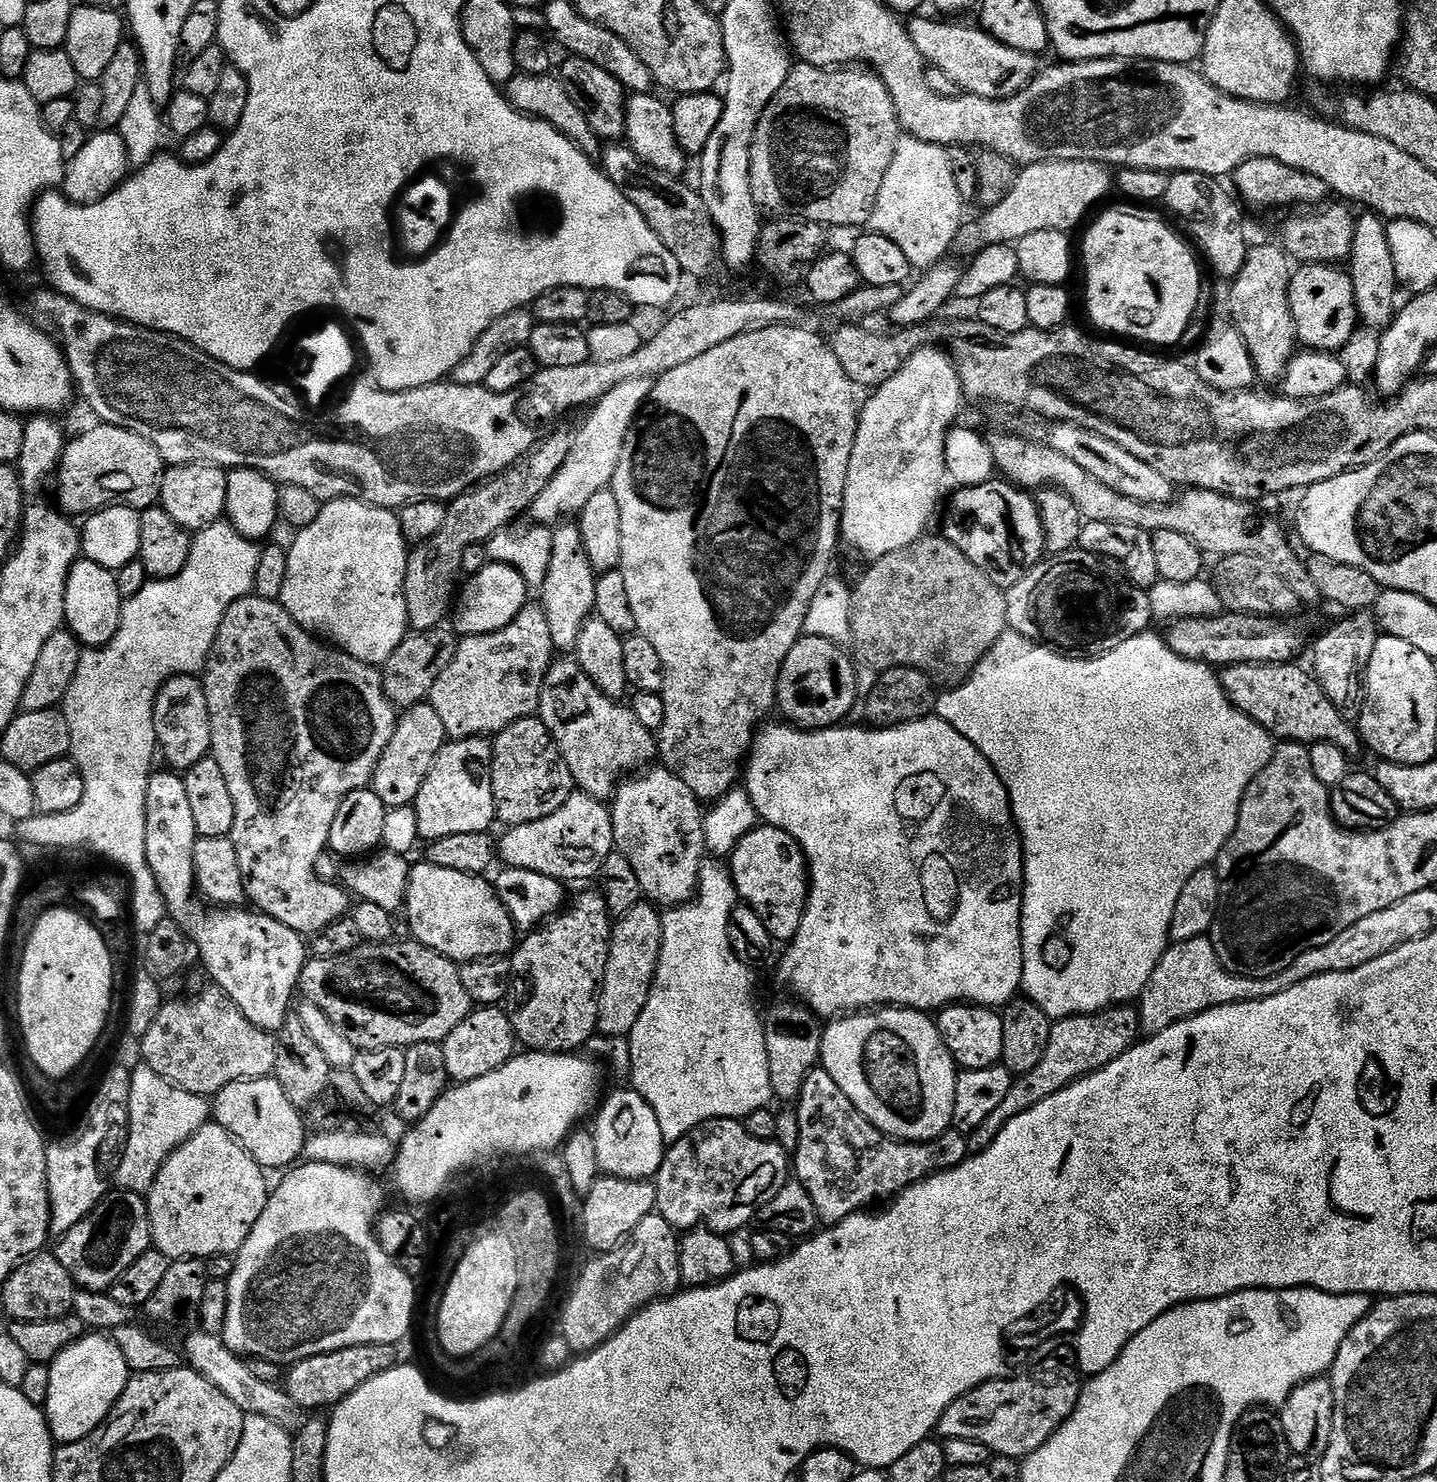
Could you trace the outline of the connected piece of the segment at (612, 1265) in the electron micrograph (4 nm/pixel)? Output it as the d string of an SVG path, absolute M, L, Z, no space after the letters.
M659 1214L642 1218L626 1239L608 1252L601 1252L591 1257L593 1260L580 1272L568 1301L564 1304L564 1313L560 1316L559 1335L566 1338L573 1353L592 1352L600 1344L605 1344L619 1328L640 1309L663 1300L675 1293L681 1287L680 1279L680 1236L677 1229L666 1222Z

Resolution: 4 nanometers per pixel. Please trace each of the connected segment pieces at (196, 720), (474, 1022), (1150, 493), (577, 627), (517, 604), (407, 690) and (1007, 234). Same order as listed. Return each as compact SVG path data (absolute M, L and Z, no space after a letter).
M195 675L171 676L160 688L158 698L154 702L154 730L156 731L156 742L159 755L169 769L183 774L190 766L202 762L212 751L212 719L210 710L206 706L206 694L203 683Z
M480 1006L472 1011L442 1042L446 1056L446 1070L453 1081L463 1082L482 1078L498 1070L511 1060L518 1048L515 1032L508 1020L507 1011L500 1006Z
M1052 422L1047 427L1048 429L1042 436L1043 443L1058 450L1058 454L1066 454L1066 458L1078 462L1078 466L1082 466L1082 470L1086 470L1086 474L1098 478L1098 482L1102 482L1102 486L1110 486L1110 490L1131 500L1137 500L1139 504L1167 506L1172 503L1174 485L1170 478L1166 478L1166 474L1158 474L1158 470L1154 470L1154 466L1142 462L1142 458L1134 458L1134 454L1130 454L1130 450L1118 446L1118 442L1097 432L1086 430L1078 424Z
M561 523L553 531L552 537L554 554L550 554L550 570L546 574L546 582L538 589L538 603L550 626L553 649L557 653L568 654L575 649L582 626L596 611L594 586L598 573L590 566L590 558L586 558L586 546L582 546L580 529L575 523Z
M487 563L478 573L467 577L466 583L459 589L454 600L454 628L461 637L490 634L502 630L514 620L530 600L530 589L527 582L514 570L505 564Z
M439 626L425 632L413 631L405 636L398 650L394 650L394 654L390 654L390 658L383 664L380 681L393 708L403 710L425 703L431 697L434 682L438 682L438 674L450 666L456 653L457 633L451 627L446 627Z
M1047 160L1021 167L1010 194L992 208L984 208L977 220L969 219L956 235L955 247L975 254L995 244L1015 245L1038 230L1071 233L1072 228L1085 223L1084 215L1113 188L1113 169L1099 160Z

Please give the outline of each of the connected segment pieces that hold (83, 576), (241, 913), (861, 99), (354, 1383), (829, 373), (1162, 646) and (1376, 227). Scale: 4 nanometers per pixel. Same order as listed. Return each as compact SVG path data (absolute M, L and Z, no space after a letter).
M83 558L76 561L67 578L64 619L69 631L85 647L104 647L113 640L121 622L124 598L118 592L115 573Z
M172 770L163 771L153 771L146 786L146 862L150 862L150 874L154 874L154 882L158 882L167 915L178 922L178 926L182 926L194 946L198 946L199 963L204 964L208 971L208 976L212 979L209 981L222 989L232 999L234 1006L238 1006L238 1010L242 1010L242 1014L246 1014L246 1018L254 1022L254 1026L275 1034L288 1020L292 1010L292 995L297 995L300 975L310 959L309 945L299 932L290 930L290 926L282 926L282 922L262 912L249 910L244 906L209 906L203 899L196 897L198 889L194 874L194 846L198 837L194 813L186 794L183 775Z
M797 63L786 82L782 82L782 90L770 98L754 134L750 190L756 207L776 218L799 218L809 224L833 224L836 228L867 225L878 202L878 190L882 190L882 178L886 178L901 142L894 98L875 72L864 66L815 68Z
M368 1343L362 1346L346 1346L342 1350L334 1350L326 1354L314 1354L310 1358L302 1358L297 1364L291 1365L287 1369L288 1377L282 1380L282 1387L285 1392L298 1402L302 1410L324 1410L320 1408L331 1409L333 1406L341 1404L354 1390L358 1390L366 1381L372 1380L379 1373L392 1368L388 1364L388 1344Z
M775 324L772 328L754 328L751 332L743 332L741 336L730 338L726 342L722 342L722 346L714 346L714 350L706 350L706 354L701 354L700 357L692 359L691 362L685 362L684 365L659 376L652 385L652 393L649 394L640 409L640 415L636 417L636 421L632 423L632 428L626 434L626 442L622 446L622 458L618 458L618 470L614 470L614 478L610 485L614 498L618 498L618 510L622 514L622 562L618 570L622 574L622 578L626 578L626 595L630 598L630 610L634 610L636 632L646 637L653 644L658 658L662 658L662 670L664 671L662 695L666 706L666 718L658 733L658 756L663 767L668 768L674 774L678 774L678 778L682 778L682 782L686 782L686 786L690 786L690 790L694 790L694 794L701 802L718 801L732 788L737 787L742 776L742 765L745 763L746 757L753 747L754 737L765 719L763 716L771 708L777 707L776 685L780 682L780 666L803 633L806 610L810 610L810 602L814 602L814 594L818 594L818 586L822 586L822 582L827 580L833 571L832 555L836 552L836 543L839 545L842 540L840 514L844 511L846 474L850 470L850 454L854 450L854 438L860 421L858 400L856 404L858 392L850 382L850 378L846 378L846 370L842 370L842 362L838 362L838 358L834 358L831 343L825 337L823 340L818 333L800 327Z
M1009 630L984 655L984 661L972 671L972 675L963 684L949 687L947 690L941 691L936 697L935 715L939 716L941 720L950 722L950 726L954 726L954 730L958 730L958 734L970 738L970 742L974 742L974 746L978 746L978 750L990 762L990 766L994 766L998 778L1002 778L1002 782L1008 791L1008 797L1012 803L1012 816L1016 819L1016 828L1020 831L1021 840L1024 841L1024 897L1022 898L1024 982L1022 992L1027 999L1035 1002L1048 1015L1049 1020L1053 1022L1067 1016L1081 1016L1087 1012L1100 1012L1104 1008L1114 1008L1118 1004L1126 1004L1135 1001L1139 997L1150 982L1150 978L1154 974L1162 954L1168 949L1172 934L1174 906L1178 906L1178 898L1182 894L1182 889L1186 887L1186 882L1190 882L1190 878L1194 878L1194 874L1198 874L1200 868L1215 865L1217 858L1220 857L1220 852L1238 826L1238 814L1242 806L1242 798L1246 794L1250 782L1267 766L1272 757L1273 737L1269 736L1265 728L1258 726L1258 722L1254 722L1249 716L1242 714L1242 710L1238 710L1228 701L1228 695L1225 694L1223 686L1220 685L1219 675L1207 664L1200 664L1197 660L1188 660L1179 656L1174 650L1170 650L1167 639L1163 635L1155 636L1154 632L1152 630L1140 632L1134 638L1122 642L1122 646L1105 652L1102 656L1073 658L1071 655L1061 654L1059 651L1043 644L1037 644L1034 640L1027 640L1024 636L1018 635L1017 632Z
M1368 210L1357 219L1354 230L1354 246L1350 257L1350 275L1356 299L1356 314L1361 325L1369 324L1372 328L1383 330L1392 322L1398 311L1396 304L1396 267L1394 254L1390 250L1388 224L1377 213Z

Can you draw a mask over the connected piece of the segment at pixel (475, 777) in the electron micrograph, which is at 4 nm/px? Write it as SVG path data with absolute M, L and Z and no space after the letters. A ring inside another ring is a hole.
M471 736L465 740L449 739L438 750L422 790L418 790L415 810L421 841L431 842L450 834L486 832L497 823L492 789L492 745L484 736Z

